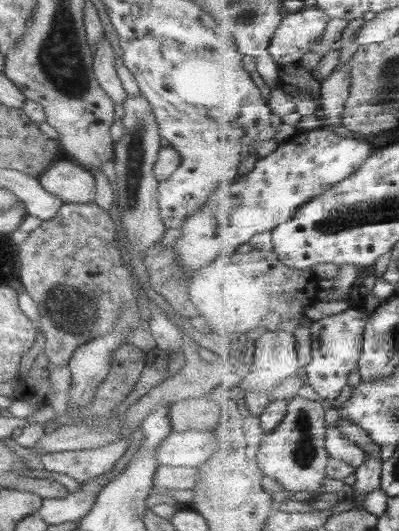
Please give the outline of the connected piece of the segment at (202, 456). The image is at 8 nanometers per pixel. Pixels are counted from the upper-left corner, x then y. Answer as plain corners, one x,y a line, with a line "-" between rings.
212,430
185,433
173,432
154,447
154,458
158,465
169,467
197,467
214,452

